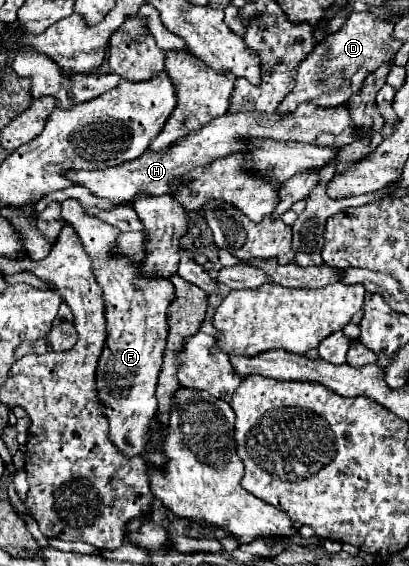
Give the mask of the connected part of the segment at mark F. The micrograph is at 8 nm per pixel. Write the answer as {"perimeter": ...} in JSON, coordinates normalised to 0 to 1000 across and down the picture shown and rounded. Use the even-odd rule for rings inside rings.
{"perimeter":[[[191,352],[152,355],[152,383],[181,398],[200,422],[200,433],[225,458],[235,500],[249,511],[264,595],[235,666],[240,705],[259,716],[259,737],[269,744],[269,776],[303,804],[347,804],[357,793],[367,737],[377,737],[386,723],[377,694],[411,599],[411,542],[430,525],[425,504],[406,489],[357,489],[347,482],[347,465],[274,447],[293,405],[215,380]]]}

